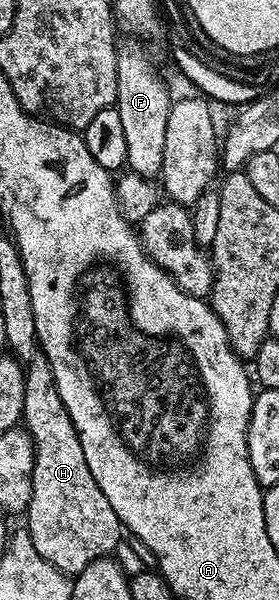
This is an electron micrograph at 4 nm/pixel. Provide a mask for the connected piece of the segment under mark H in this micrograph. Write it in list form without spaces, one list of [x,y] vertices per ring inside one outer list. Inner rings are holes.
[[[37,352],[26,362],[24,370],[24,415],[23,428],[32,436],[32,446],[36,452],[34,471],[32,472],[32,498],[26,510],[28,524],[26,530],[33,540],[37,552],[54,567],[67,575],[81,573],[87,565],[100,557],[107,557],[112,548],[120,541],[122,526],[110,499],[102,495],[102,487],[94,481],[86,455],[82,453],[82,443],[54,383],[54,375],[46,355]]]

